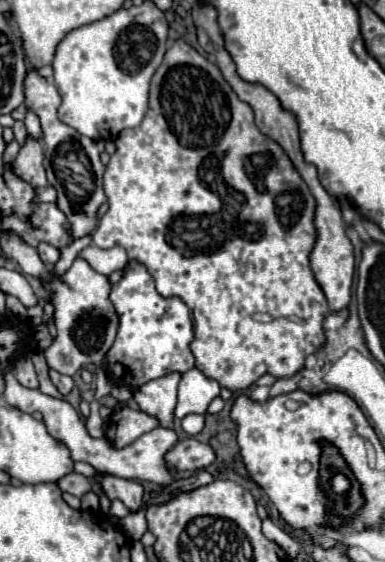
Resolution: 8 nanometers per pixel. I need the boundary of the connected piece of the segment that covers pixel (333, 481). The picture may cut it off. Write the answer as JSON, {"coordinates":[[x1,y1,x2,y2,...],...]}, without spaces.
{"coordinates":[[336,471,332,477,330,477,330,487,332,487,332,491,336,493,336,495,346,495,350,489,352,489,352,483,350,483,350,479,344,475,344,473,340,473,340,471]]}

